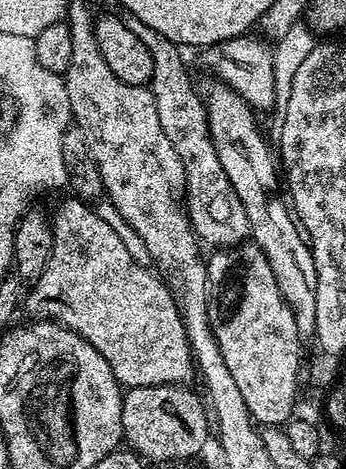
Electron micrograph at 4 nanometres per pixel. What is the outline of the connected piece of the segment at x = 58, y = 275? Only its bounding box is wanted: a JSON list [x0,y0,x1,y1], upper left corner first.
[24,196,196,388]

